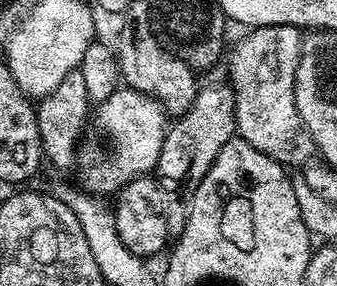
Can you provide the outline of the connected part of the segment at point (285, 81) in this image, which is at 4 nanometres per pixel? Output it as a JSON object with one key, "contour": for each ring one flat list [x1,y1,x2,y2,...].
{"contour":[[258,26,247,31,248,34,232,50,232,63,228,66,228,74,233,94,236,95,236,129,239,137,244,138,258,152,266,152,275,162,285,168,296,168,299,162,313,157,312,138,306,128,300,125,298,108,294,100,294,84,296,69,300,63,300,43,302,34,294,26]]}

